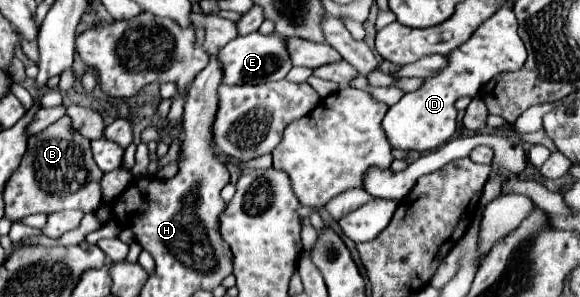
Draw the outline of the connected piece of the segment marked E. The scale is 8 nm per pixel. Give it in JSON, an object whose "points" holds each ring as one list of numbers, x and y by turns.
{"points":[[259,32,237,36,219,52,219,62,223,70,223,84,263,84,273,80,283,80,291,70,291,58,287,56,287,48,283,48,283,38,277,34,263,36]]}

